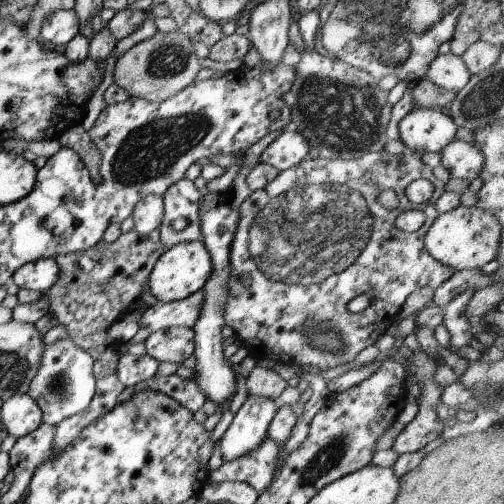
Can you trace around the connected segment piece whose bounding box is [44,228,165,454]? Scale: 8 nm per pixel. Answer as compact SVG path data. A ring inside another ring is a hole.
M131 228L126 233L120 233L119 238L109 244L99 240L93 248L79 252L69 252L53 257L57 264L57 280L44 294L49 300L47 314L55 318L58 325L65 326L68 337L75 346L89 354L92 360L92 374L94 376L95 392L89 406L61 420L55 425L52 452L59 454L71 442L77 440L79 432L91 424L93 420L107 414L117 402L117 397L123 392L124 386L117 380L116 364L119 357L116 354L115 340L109 340L107 328L114 321L120 321L130 310L132 303L138 299L141 288L147 284L147 276L155 264L155 260L163 254L165 248L159 240L159 231L151 230L147 236L141 236ZM79 260L91 260L89 272L85 272Z

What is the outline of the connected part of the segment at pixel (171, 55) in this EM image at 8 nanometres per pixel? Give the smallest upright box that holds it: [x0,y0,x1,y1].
[112,29,200,103]

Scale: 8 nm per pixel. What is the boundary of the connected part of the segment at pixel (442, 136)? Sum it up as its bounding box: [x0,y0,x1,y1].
[398,108,456,152]

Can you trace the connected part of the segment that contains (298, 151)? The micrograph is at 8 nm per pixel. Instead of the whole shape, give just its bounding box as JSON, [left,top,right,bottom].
[259,128,308,171]

